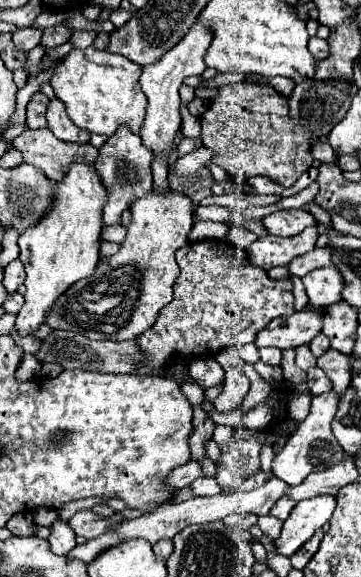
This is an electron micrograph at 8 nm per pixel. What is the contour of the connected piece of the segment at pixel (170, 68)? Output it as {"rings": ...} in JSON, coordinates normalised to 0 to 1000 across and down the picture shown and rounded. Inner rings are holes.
{"rings":[[[543,35],[537,45],[526,49],[526,55],[471,90],[460,90],[443,101],[443,107],[393,118],[388,149],[393,149],[393,159],[410,166],[410,187],[404,187],[404,205],[393,215],[388,239],[393,239],[393,250],[404,250],[404,256],[427,267],[427,277],[443,277],[443,274],[465,277],[476,267],[476,246],[482,246],[482,236],[499,225],[499,211],[504,211],[499,194],[493,194],[493,187],[499,187],[493,153],[504,149],[515,132],[560,128],[571,121],[565,94],[571,94],[582,73],[587,73],[582,49],[571,42],[560,42],[554,35]]]}

